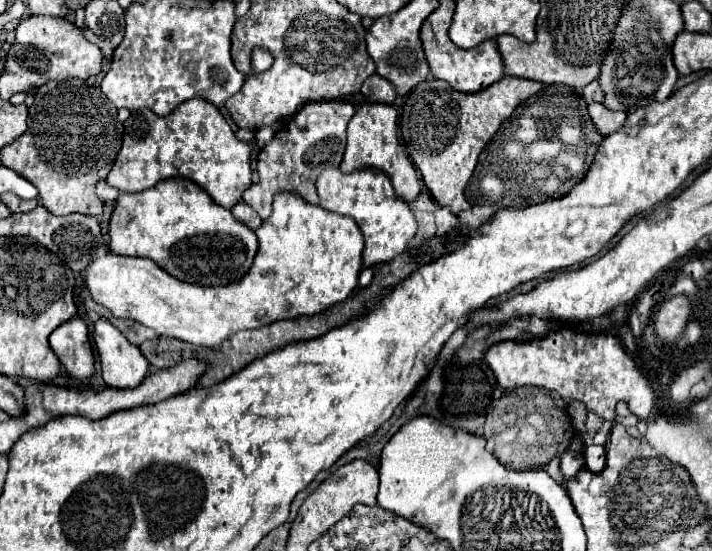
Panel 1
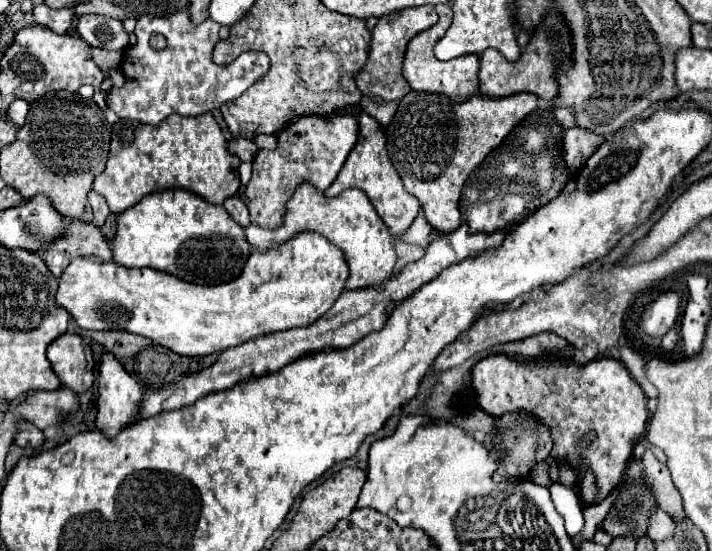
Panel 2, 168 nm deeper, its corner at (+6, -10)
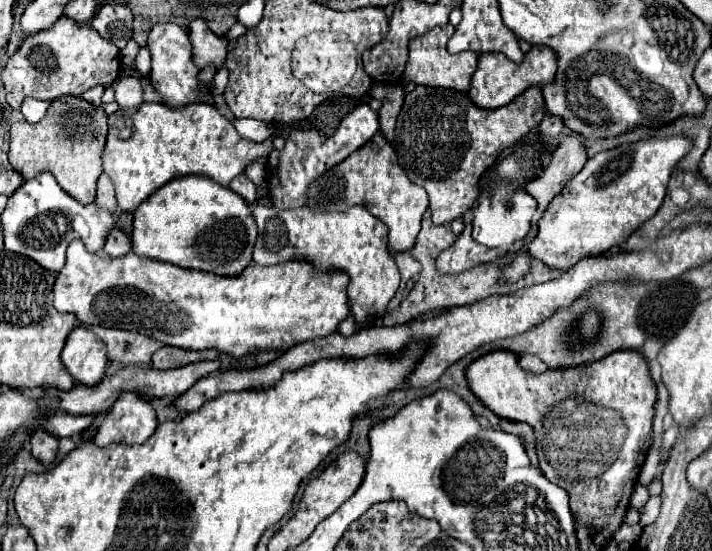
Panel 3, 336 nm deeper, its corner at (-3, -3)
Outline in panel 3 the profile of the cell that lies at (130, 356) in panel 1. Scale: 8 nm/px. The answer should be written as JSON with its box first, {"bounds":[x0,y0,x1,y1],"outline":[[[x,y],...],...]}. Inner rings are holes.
{"bounds":[93,391,157,447],"outline":[[[127,391],[107,411],[93,441],[99,447],[107,447],[117,441],[143,443],[147,441],[147,437],[151,437],[155,427],[157,417],[151,401],[145,399],[141,393]]]}

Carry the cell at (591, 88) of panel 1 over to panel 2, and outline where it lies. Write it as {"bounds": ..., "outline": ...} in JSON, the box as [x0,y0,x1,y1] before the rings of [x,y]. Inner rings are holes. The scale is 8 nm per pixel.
{"bounds":[554,108,576,128],"outline":[[[556,108],[554,110],[554,120],[562,128],[572,128],[576,124],[574,116],[572,116],[572,110],[566,110],[566,108]]]}

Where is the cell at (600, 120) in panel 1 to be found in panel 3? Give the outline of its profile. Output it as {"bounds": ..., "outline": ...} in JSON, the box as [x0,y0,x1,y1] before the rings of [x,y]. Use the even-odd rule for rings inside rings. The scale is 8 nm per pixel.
{"bounds":[527,131,587,241],"outline":[[[571,131],[561,143],[559,147],[553,151],[551,155],[551,163],[543,169],[543,173],[539,173],[537,179],[527,183],[527,191],[537,199],[537,211],[533,215],[531,221],[531,229],[527,233],[527,241],[535,237],[535,229],[537,229],[537,221],[541,219],[543,211],[547,209],[547,205],[551,203],[551,199],[555,195],[561,193],[561,189],[567,185],[567,181],[571,177],[575,177],[587,163],[587,147],[581,141],[583,137],[575,131]]]}

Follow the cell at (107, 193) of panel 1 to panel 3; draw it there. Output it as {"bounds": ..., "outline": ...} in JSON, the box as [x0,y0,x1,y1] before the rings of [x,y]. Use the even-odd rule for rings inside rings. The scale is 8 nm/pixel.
{"bounds":[97,175,117,213],"outline":[[[101,175],[97,181],[97,201],[99,207],[107,209],[109,213],[117,213],[117,199],[115,199],[115,189],[113,183],[109,181],[107,175]]]}

